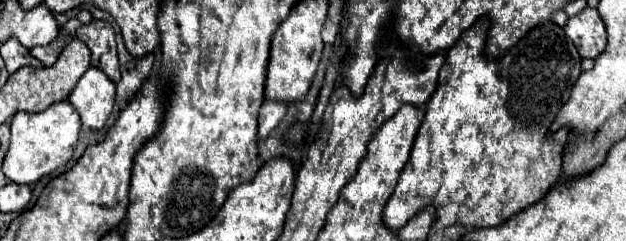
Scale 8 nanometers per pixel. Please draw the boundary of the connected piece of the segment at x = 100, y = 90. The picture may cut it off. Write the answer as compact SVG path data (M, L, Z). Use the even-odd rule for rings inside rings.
M92 66L80 78L78 86L74 86L68 100L78 110L84 126L92 130L102 130L112 112L114 94L114 82L104 72Z

